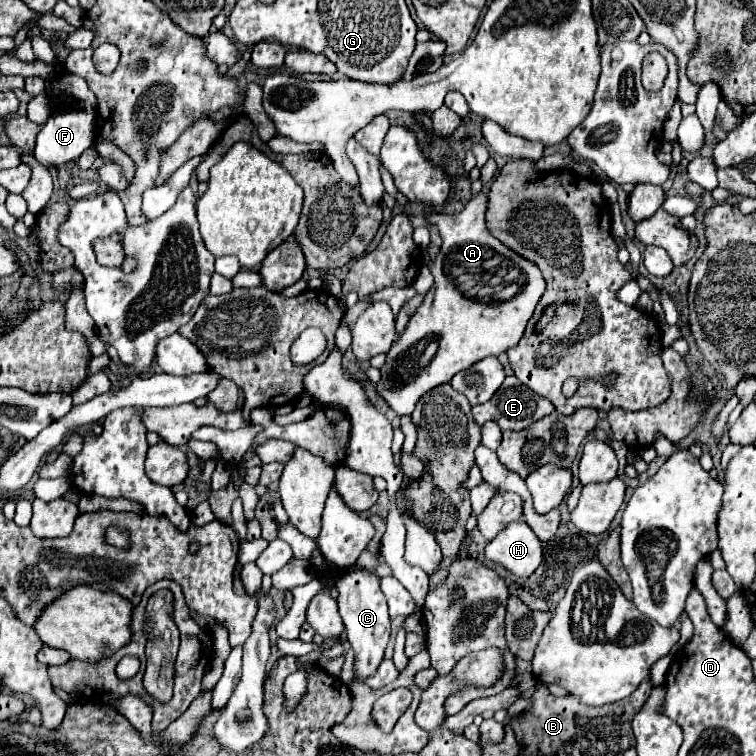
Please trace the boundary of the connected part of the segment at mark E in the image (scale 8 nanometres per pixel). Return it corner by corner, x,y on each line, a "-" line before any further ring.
508,376
488,402
472,408
472,416
480,426
492,420
502,432
506,432
524,430
552,410
554,406
550,400
534,394
516,376

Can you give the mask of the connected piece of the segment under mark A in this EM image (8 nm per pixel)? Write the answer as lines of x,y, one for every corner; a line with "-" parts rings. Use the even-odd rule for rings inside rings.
484,192
474,196
466,204
466,208
454,216
426,214
426,220
430,224
436,224
442,236
440,254
430,264
434,286
424,296
422,306
410,318
404,334
396,340
396,344
392,344
386,364
380,368
382,378
378,382
380,396
386,398
392,410
400,416
412,414
414,404
422,394
438,384
448,382
456,372
470,368
474,362
486,356
500,356
508,348
516,346
542,294
546,292
546,282
540,268
490,236
484,226
484,214
-
504,258
520,268
522,276
526,278
526,286
522,286
522,292
508,302
484,302
482,298
478,298
478,290
488,284
494,270

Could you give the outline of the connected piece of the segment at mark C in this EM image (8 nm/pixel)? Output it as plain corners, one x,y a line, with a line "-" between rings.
348,568
348,572
340,574
336,580
336,588
340,592
338,596
338,608
340,616
346,626
346,638
354,650
354,680
348,684
362,684
366,682
368,676
374,676
378,670
378,664
384,658
384,650
388,644
390,636
390,616
388,616
388,606
386,598
380,590
378,576
370,570
364,568

